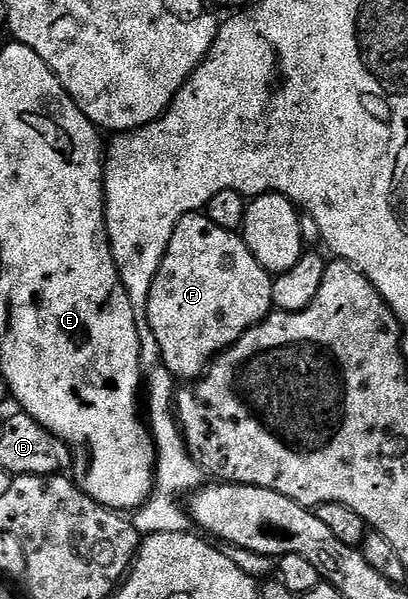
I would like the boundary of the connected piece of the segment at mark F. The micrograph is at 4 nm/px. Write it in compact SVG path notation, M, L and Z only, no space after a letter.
M201 212L181 217L172 231L168 251L152 279L152 291L144 305L144 316L156 335L160 356L175 379L197 379L206 366L230 345L235 345L253 325L269 317L274 309L274 277L248 251L246 242L235 230L216 227Z

